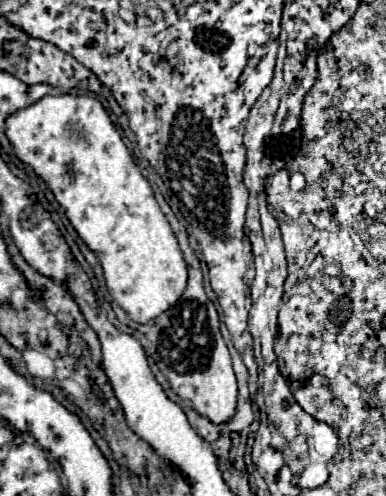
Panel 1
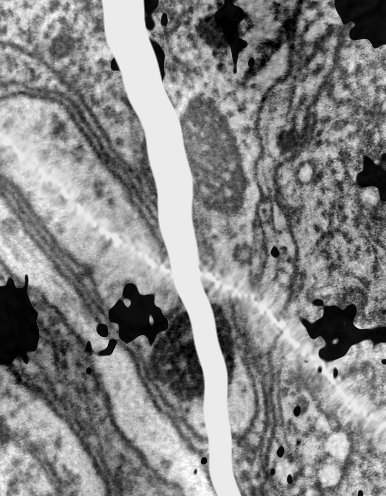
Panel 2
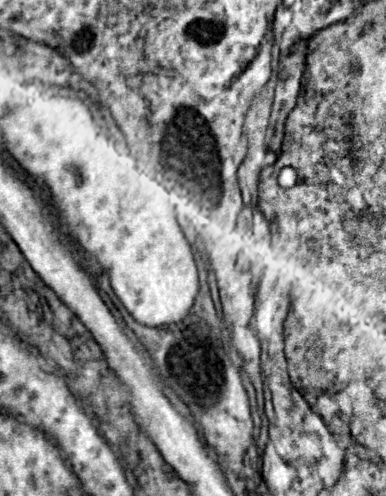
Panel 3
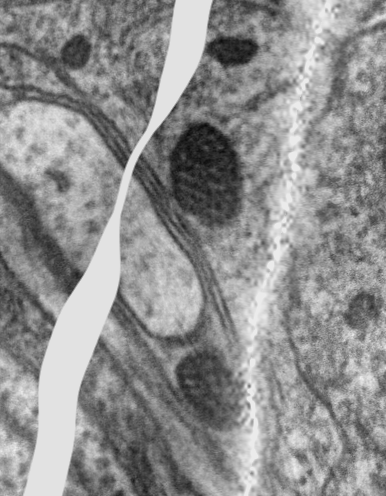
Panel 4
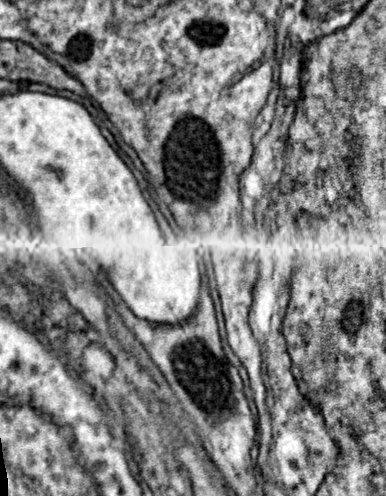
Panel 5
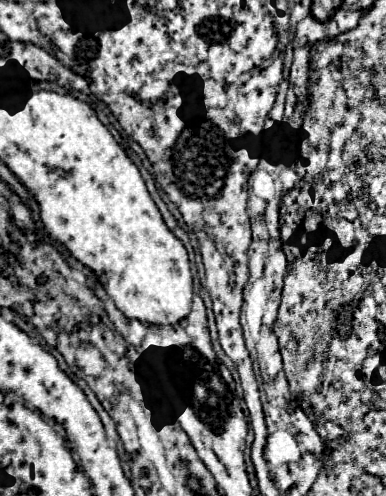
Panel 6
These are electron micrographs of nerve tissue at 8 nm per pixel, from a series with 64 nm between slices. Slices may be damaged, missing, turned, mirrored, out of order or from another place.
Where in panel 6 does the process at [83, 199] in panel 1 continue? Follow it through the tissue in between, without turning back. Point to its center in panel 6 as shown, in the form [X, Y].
[91, 196]

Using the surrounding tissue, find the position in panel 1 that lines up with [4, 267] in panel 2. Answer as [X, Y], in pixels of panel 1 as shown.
[20, 257]

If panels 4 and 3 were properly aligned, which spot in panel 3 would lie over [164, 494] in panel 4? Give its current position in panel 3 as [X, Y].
[155, 483]

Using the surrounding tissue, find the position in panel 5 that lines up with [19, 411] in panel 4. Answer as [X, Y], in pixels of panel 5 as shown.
[46, 406]

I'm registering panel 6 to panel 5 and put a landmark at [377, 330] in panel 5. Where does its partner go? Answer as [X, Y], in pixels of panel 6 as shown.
[369, 330]

